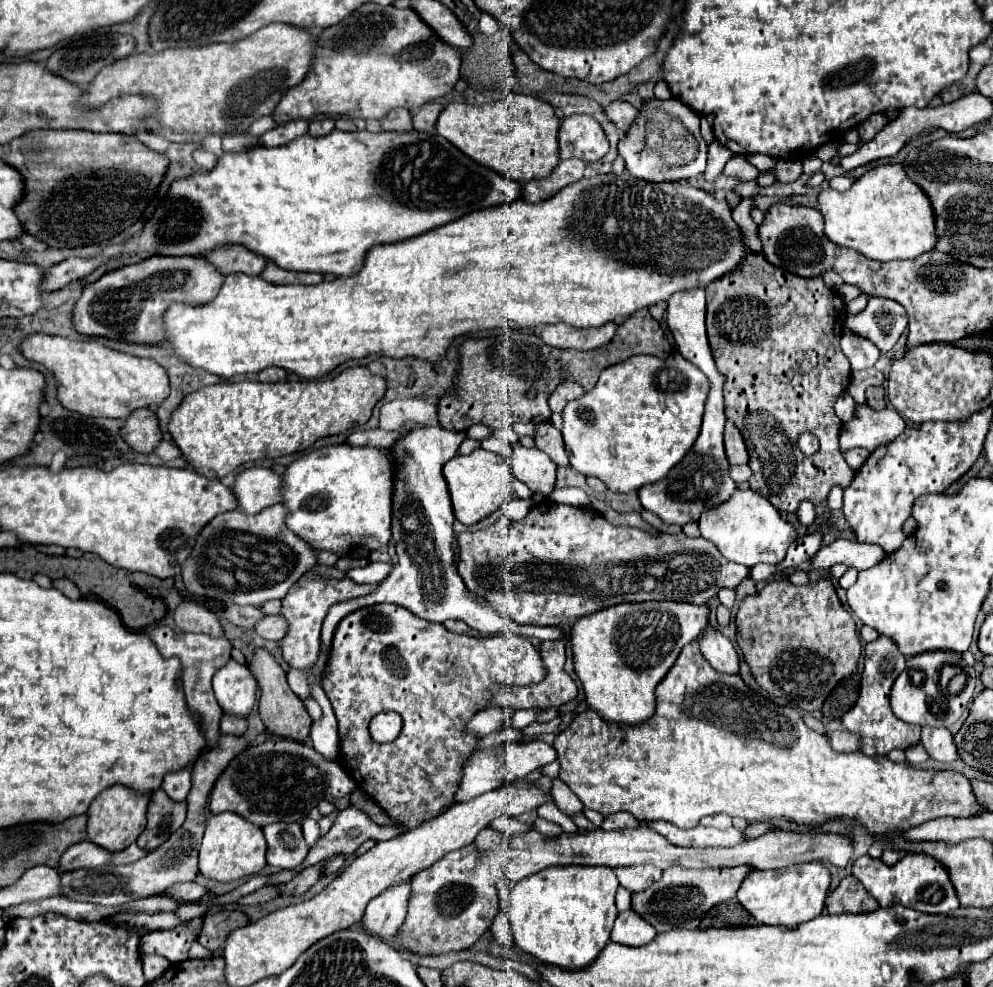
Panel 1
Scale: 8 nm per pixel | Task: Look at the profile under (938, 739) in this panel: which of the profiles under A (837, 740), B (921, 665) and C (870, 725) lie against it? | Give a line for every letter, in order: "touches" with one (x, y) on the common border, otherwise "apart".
A: apart
B: touches (934, 726)
C: touches (920, 733)

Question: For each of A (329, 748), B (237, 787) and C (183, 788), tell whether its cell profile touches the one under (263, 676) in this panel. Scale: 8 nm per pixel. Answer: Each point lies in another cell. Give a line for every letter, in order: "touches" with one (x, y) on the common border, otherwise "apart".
A: touches (309, 731)
B: touches (299, 741)
C: apart

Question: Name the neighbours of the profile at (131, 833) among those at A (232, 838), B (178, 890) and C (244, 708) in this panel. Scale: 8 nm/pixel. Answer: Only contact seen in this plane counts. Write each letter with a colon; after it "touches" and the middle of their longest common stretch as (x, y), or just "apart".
A: apart
B: apart
C: apart

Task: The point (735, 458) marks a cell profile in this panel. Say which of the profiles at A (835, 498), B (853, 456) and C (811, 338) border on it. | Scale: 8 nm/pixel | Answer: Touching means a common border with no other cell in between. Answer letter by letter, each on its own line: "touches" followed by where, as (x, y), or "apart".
A: apart
B: apart
C: touches (742, 437)

